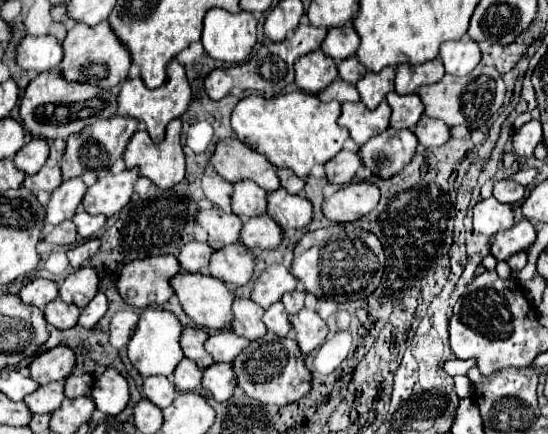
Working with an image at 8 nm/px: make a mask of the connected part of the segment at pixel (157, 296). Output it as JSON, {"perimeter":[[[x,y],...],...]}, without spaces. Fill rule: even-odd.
{"perimeter":[[[151,256],[133,260],[123,266],[115,286],[129,306],[163,306],[173,296],[169,278],[177,272],[179,262],[175,256]]]}

